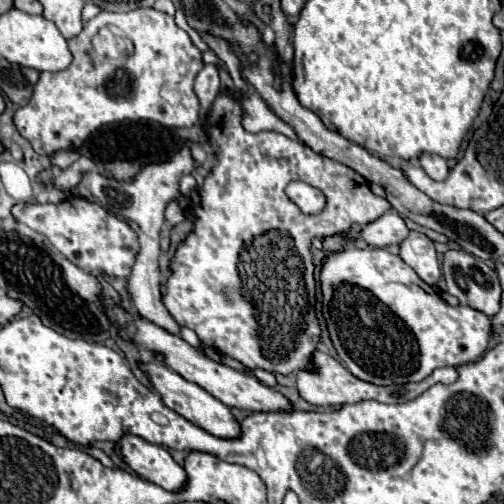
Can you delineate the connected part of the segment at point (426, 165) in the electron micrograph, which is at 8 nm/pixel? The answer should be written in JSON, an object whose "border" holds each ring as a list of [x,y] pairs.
{"border":[[[420,154],[418,162],[424,168],[424,172],[434,180],[444,180],[448,176],[448,164],[438,154]]]}

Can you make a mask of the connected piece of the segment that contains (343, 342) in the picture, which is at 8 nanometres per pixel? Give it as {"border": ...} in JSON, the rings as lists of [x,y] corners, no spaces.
{"border":[[[346,246],[338,252],[328,252],[322,260],[322,270],[320,270],[320,292],[322,292],[322,312],[324,312],[324,320],[328,326],[328,334],[330,340],[340,356],[340,360],[344,362],[344,366],[348,368],[348,372],[364,382],[376,384],[376,386],[390,386],[390,384],[406,384],[406,382],[420,382],[426,376],[432,374],[432,370],[440,368],[440,366],[462,366],[468,362],[476,362],[488,348],[490,342],[490,320],[488,316],[484,316],[482,312],[476,312],[474,308],[468,306],[448,306],[432,288],[430,292],[424,290],[424,282],[418,278],[418,274],[400,260],[400,256],[390,254],[388,250],[380,250],[380,248],[356,248],[356,246]]]}

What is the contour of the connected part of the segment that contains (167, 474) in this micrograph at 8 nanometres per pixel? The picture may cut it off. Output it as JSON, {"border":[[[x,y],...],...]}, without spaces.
{"border":[[[124,434],[116,442],[120,458],[128,464],[138,476],[148,482],[154,482],[166,490],[178,492],[186,484],[186,472],[180,464],[172,460],[168,450],[158,444],[150,444],[138,436]]]}

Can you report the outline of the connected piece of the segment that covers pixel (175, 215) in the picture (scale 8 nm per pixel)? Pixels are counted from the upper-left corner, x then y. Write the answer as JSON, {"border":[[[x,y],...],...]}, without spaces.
{"border":[[[174,198],[172,202],[168,202],[168,208],[166,208],[166,220],[168,220],[168,224],[172,224],[172,226],[176,226],[176,224],[180,224],[182,222],[182,208],[180,208],[180,202]]]}

